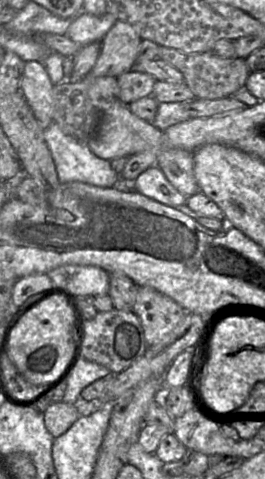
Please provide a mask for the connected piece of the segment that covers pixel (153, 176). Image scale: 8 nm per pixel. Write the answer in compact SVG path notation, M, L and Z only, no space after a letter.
M156 165L146 169L133 181L133 189L173 208L185 207L187 201L187 196L180 193Z

